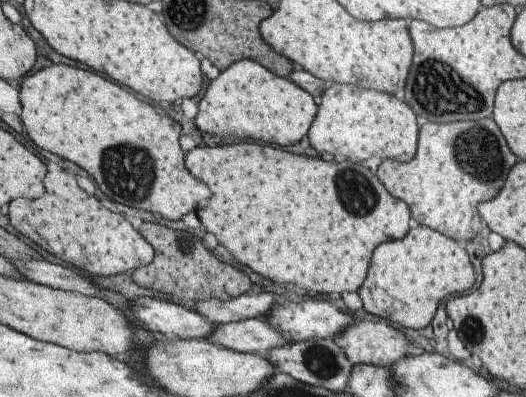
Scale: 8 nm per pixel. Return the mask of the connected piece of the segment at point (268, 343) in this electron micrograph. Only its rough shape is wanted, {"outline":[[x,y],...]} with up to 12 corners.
{"outline":[[261,318],[219,324],[207,339],[262,356],[287,343]]}

